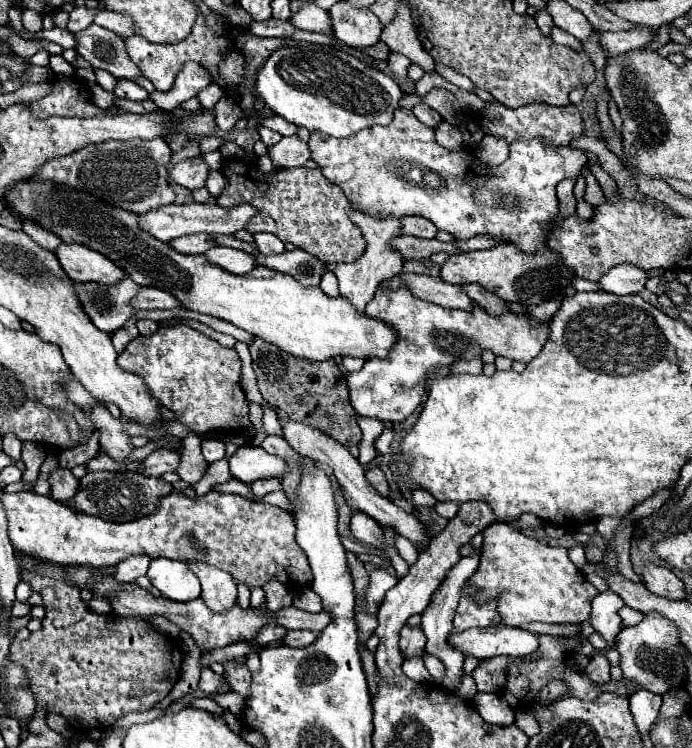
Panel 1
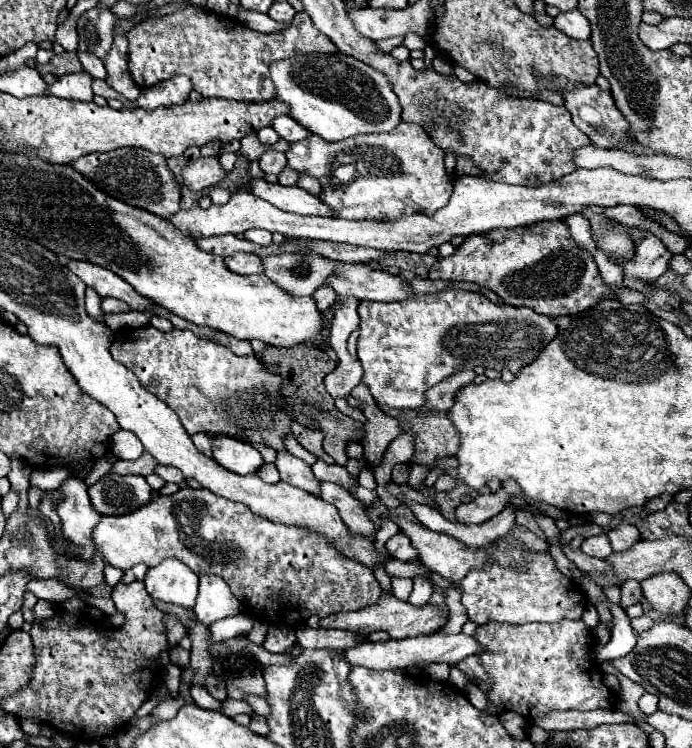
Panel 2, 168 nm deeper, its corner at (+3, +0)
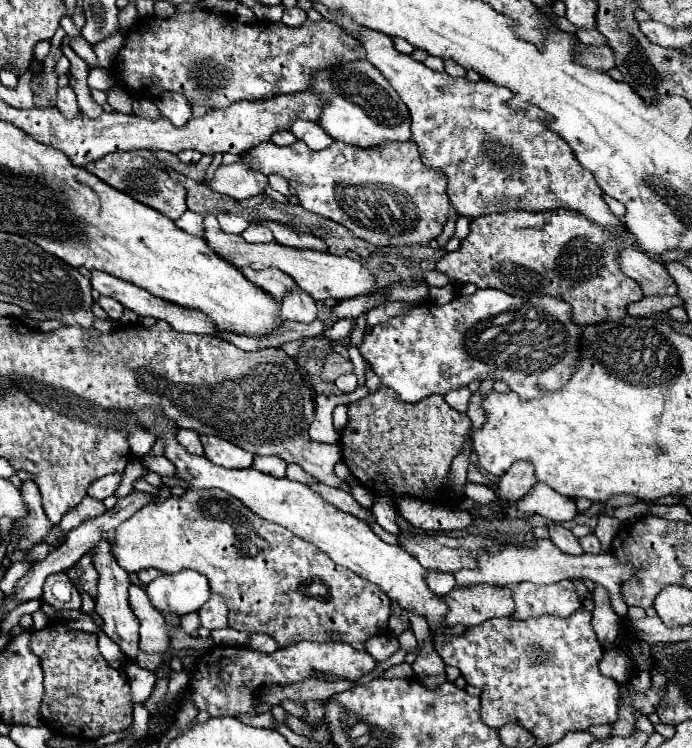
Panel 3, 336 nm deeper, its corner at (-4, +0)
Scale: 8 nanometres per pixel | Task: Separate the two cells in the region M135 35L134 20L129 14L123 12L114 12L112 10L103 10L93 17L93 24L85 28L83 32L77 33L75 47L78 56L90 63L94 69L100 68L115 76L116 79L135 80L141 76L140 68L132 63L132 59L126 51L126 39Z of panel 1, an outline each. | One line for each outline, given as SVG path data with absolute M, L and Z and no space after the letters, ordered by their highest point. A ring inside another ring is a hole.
M103 10L93 17L93 23L97 26L103 26L111 30L121 40L125 40L135 35L134 20L129 14L123 12L114 12L112 10Z
M93 23L75 37L76 52L90 63L90 67L105 70L116 79L128 78L133 81L141 76L140 68L128 56L125 40L111 30Z

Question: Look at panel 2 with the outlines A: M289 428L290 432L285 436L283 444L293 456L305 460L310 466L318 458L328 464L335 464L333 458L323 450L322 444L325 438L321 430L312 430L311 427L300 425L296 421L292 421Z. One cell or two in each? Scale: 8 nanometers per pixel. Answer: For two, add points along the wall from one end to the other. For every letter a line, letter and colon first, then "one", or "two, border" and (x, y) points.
A: two, border (290, 432), (301, 445), (317, 458)

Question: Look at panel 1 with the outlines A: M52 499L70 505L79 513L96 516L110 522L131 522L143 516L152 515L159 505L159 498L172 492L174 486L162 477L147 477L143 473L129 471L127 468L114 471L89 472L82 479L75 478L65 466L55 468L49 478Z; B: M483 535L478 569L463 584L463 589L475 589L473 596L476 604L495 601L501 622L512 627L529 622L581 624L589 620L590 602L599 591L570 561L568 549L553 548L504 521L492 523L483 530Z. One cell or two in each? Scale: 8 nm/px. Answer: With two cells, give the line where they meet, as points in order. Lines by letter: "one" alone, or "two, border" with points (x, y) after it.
A: two, border (79, 479), (76, 493), (68, 504)
B: one

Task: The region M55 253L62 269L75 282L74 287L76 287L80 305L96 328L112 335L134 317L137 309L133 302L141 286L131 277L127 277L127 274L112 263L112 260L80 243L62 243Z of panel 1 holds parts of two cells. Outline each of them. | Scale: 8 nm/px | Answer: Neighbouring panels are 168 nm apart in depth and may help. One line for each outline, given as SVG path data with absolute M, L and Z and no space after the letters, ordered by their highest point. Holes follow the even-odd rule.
M62 243L55 253L62 269L75 283L94 282L102 287L112 287L127 277L112 260L83 244Z
M124 277L112 287L102 287L94 282L75 283L74 287L92 324L109 335L123 328L137 313L133 302L141 286L131 277Z

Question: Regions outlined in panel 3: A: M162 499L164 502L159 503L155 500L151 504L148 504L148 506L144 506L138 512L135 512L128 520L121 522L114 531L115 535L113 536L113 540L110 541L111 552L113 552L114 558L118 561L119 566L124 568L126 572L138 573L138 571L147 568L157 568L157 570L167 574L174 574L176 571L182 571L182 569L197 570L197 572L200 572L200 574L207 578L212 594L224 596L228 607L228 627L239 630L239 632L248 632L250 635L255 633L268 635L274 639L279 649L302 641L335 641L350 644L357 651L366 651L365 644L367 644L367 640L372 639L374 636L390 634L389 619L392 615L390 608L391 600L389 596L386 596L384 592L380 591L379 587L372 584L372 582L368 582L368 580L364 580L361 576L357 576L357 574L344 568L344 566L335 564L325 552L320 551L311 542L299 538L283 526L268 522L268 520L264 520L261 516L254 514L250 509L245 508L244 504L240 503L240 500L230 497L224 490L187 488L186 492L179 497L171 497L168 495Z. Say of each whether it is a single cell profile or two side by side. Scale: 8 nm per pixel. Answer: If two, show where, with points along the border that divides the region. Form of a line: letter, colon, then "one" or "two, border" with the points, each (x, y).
A: one

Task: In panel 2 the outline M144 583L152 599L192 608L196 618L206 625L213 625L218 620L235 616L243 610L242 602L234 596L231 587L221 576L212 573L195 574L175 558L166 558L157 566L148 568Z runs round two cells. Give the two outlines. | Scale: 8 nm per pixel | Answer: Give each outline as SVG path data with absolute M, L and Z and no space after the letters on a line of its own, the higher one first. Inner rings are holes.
M166 558L157 566L148 568L144 583L147 593L152 596L152 599L155 598L161 600L161 602L179 605L188 609L193 609L196 603L199 575L175 558Z
M212 573L198 575L198 595L193 607L198 620L213 625L218 620L241 613L242 602L234 596L231 587L221 576Z

